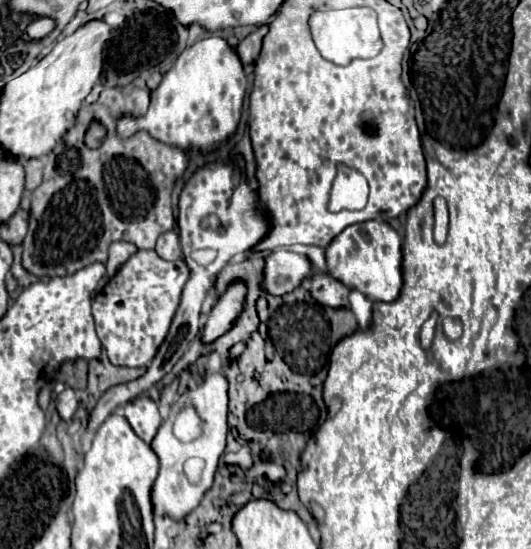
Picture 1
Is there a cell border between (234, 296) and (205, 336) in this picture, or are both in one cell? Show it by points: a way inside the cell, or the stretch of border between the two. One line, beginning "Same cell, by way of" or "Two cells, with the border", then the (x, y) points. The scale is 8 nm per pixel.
Same cell, by way of (224, 315)

